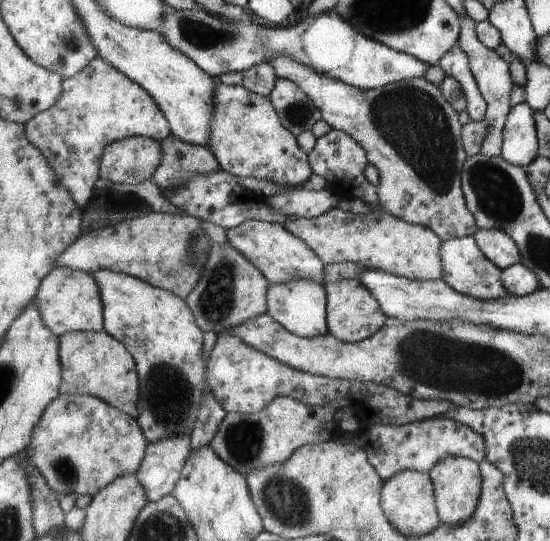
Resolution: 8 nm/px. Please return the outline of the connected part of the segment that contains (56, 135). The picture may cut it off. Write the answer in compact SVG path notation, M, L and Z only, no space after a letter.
M100 56L85 70L64 79L63 87L58 103L25 124L25 132L61 177L77 206L85 211L94 199L106 147L136 136L162 142L173 131L151 93Z

